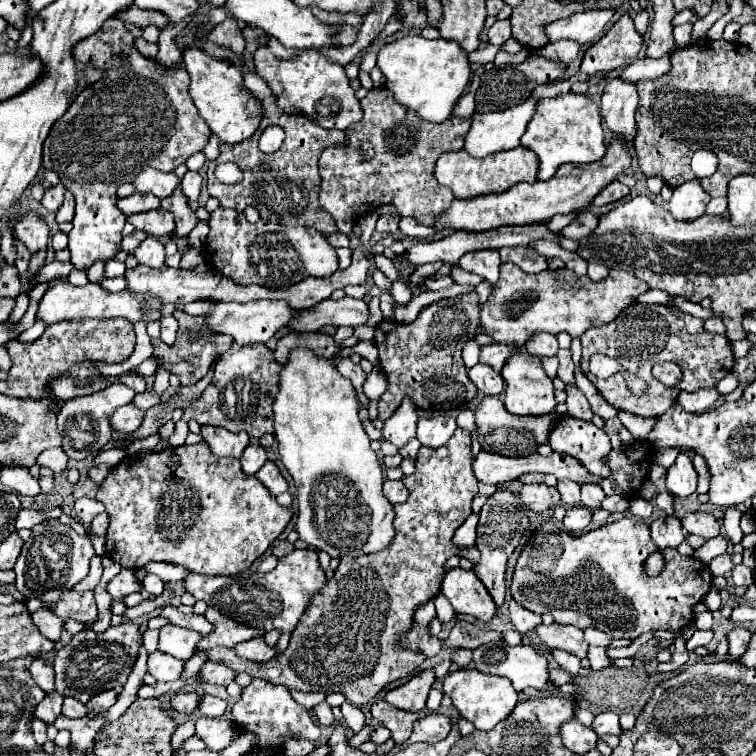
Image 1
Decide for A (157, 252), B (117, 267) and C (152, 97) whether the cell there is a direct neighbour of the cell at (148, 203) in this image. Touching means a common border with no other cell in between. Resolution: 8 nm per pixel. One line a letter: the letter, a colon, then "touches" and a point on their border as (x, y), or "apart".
A: apart
B: apart
C: touches (119, 208)

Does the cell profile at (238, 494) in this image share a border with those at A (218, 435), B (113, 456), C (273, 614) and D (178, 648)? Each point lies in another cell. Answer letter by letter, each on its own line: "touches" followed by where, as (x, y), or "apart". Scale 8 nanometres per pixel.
A: touches (215, 454)
B: touches (120, 462)
C: touches (217, 575)
D: apart

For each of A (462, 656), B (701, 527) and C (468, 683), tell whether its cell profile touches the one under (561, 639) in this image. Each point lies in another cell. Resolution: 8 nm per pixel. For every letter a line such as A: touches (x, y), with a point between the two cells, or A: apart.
A: apart
B: apart
C: apart

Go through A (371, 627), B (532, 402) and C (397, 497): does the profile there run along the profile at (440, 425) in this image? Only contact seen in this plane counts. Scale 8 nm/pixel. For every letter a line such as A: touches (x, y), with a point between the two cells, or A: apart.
A: touches (441, 444)
B: apart
C: apart

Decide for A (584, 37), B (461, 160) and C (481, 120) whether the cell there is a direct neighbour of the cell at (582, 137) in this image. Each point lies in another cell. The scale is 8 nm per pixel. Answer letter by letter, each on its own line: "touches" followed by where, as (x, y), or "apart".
A: apart
B: touches (536, 156)
C: touches (528, 122)

